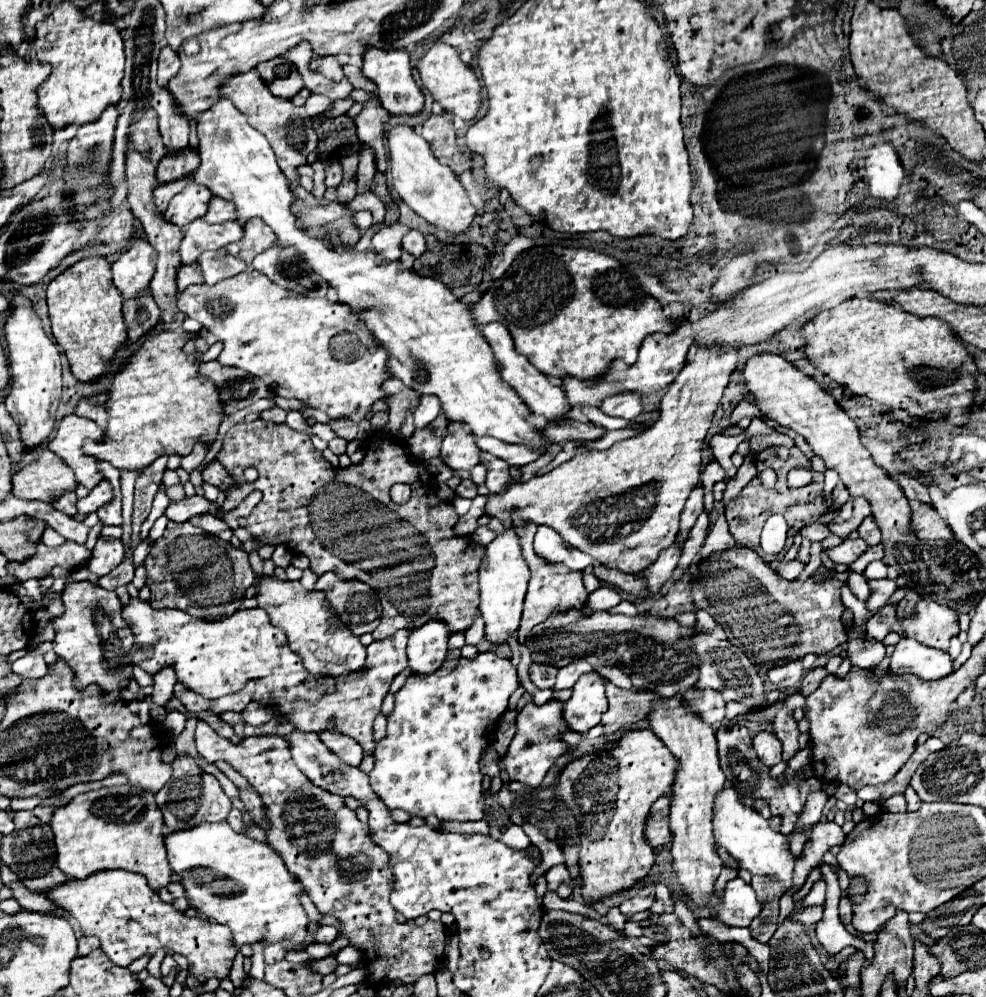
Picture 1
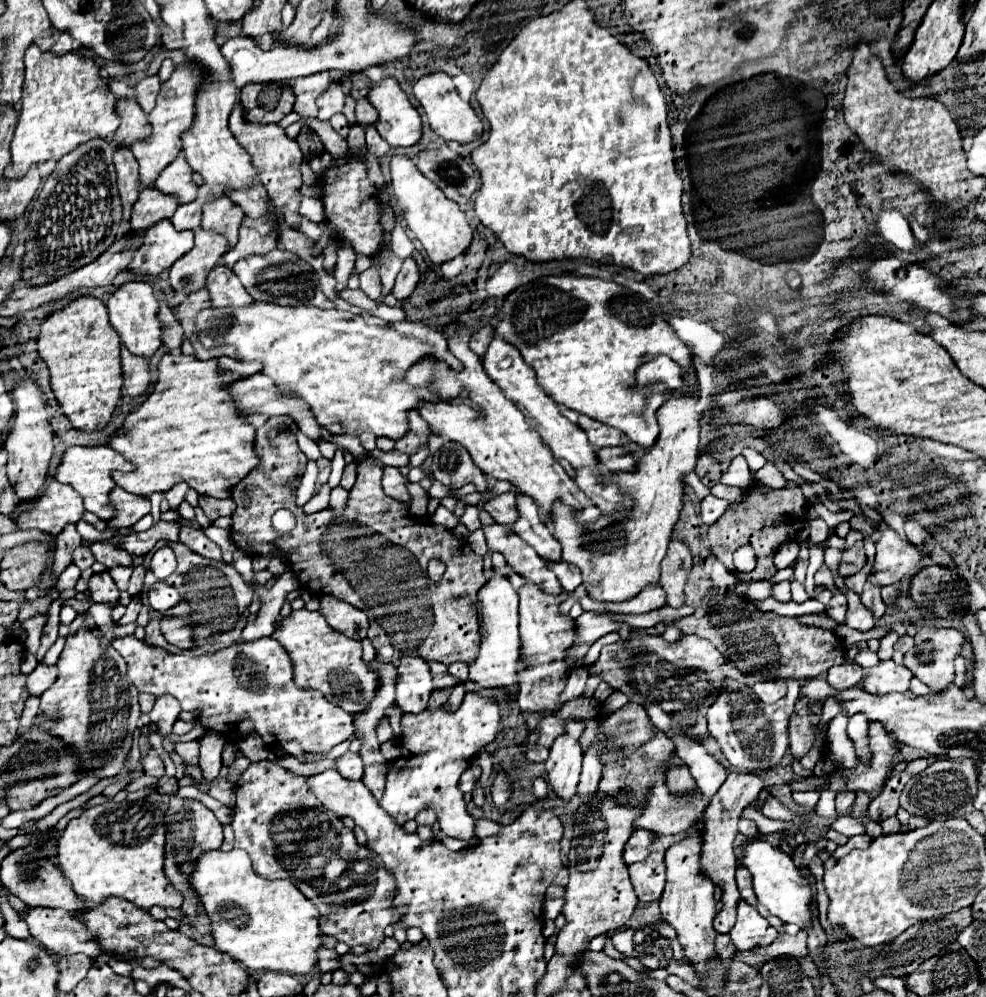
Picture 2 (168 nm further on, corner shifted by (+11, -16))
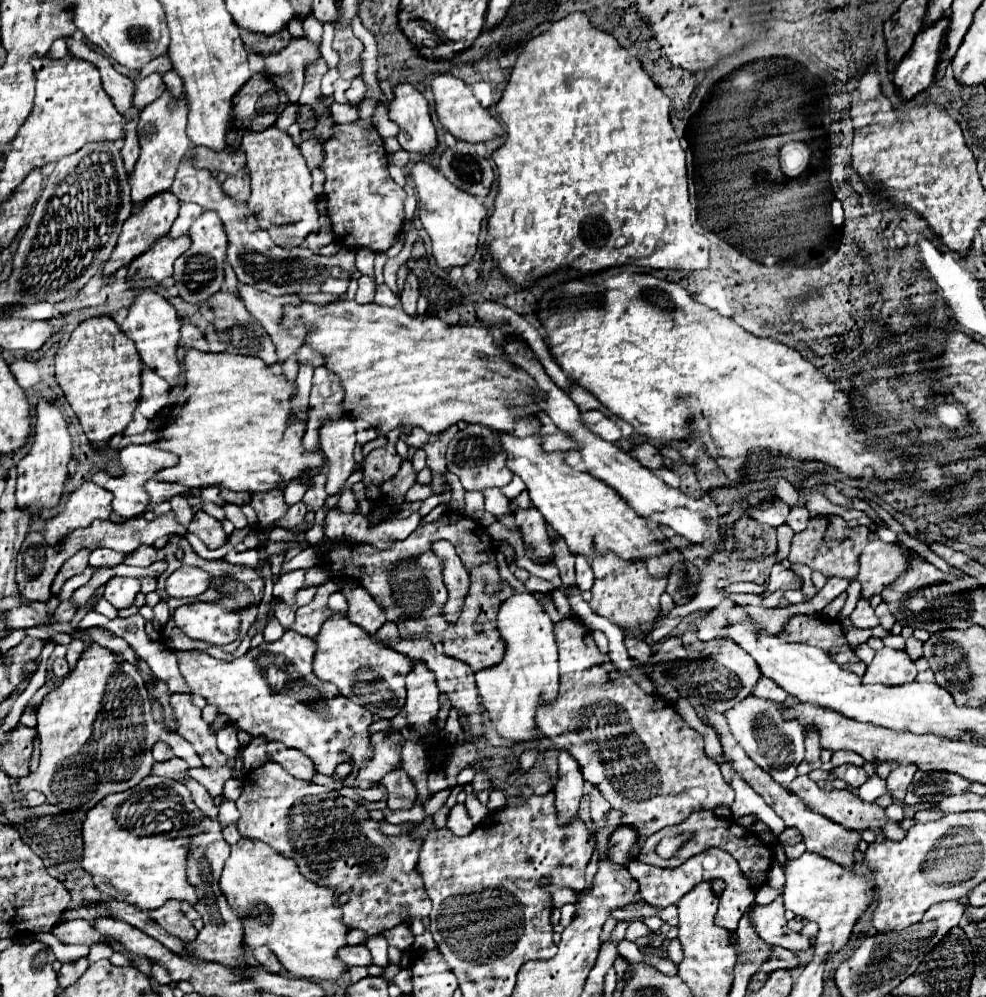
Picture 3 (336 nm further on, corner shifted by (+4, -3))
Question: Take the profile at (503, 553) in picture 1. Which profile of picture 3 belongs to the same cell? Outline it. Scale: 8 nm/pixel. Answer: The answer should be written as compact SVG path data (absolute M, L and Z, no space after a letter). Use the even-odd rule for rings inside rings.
M514 595L498 611L498 631L506 643L506 655L500 665L476 673L482 705L500 737L510 743L536 741L542 737L536 725L536 709L554 703L560 689L554 625L534 595Z

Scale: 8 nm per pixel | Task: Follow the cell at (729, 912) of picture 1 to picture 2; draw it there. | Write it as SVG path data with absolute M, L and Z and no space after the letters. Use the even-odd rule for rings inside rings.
M745 900L737 904L737 922L729 936L737 950L749 950L753 946L767 946L777 938L777 930Z

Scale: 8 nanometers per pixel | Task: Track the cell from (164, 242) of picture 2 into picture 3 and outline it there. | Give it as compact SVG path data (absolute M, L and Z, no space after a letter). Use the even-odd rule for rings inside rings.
M168 235L164 239L158 239L144 255L136 257L130 267L126 281L130 283L128 289L136 289L140 285L134 285L134 281L144 281L150 279L156 285L160 285L166 277L172 275L172 265L174 261L188 249L190 237L178 237L170 239Z

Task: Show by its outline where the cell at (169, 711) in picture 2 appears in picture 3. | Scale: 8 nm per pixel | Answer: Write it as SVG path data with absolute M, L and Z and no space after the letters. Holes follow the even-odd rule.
M174 693L170 697L172 709L176 713L176 719L180 723L178 733L190 741L200 755L204 767L222 767L226 765L226 757L210 757L212 753L218 753L216 747L216 733L212 731L212 725L202 721L202 711L192 705L190 695Z

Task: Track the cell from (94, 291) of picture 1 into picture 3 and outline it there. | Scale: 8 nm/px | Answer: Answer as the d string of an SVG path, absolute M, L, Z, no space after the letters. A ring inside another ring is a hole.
M98 317L80 323L54 357L56 381L76 413L92 447L102 449L114 435L126 431L140 401L140 373L144 369L134 343L120 331L114 319Z

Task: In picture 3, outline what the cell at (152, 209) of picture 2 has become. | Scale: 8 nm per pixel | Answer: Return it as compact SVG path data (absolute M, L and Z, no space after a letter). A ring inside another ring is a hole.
M168 191L168 193L156 195L154 199L148 199L148 203L144 203L144 207L140 207L134 215L130 215L130 219L126 219L126 223L124 223L124 229L118 237L118 245L116 245L112 257L108 259L108 263L102 269L102 277L114 275L118 269L132 263L132 259L136 259L136 255L142 255L144 251L148 251L148 247L152 247L152 243L156 243L156 239L168 235L176 215L178 215L178 207L180 207L180 201L176 199L176 195L172 195Z

